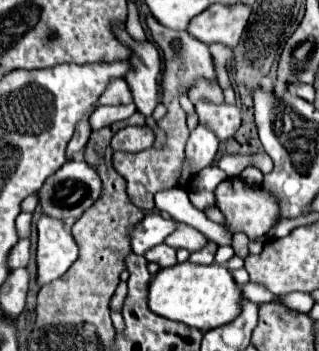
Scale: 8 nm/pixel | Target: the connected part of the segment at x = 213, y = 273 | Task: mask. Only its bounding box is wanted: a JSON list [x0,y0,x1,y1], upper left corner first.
[148,262,242,332]

